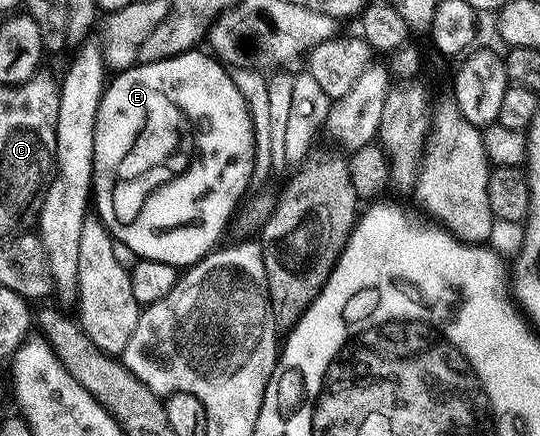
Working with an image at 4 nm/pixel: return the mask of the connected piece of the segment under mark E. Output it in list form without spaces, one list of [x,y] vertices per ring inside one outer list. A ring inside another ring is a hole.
[[[192,49],[169,57],[165,61],[156,63],[139,63],[128,69],[118,72],[108,82],[101,97],[101,105],[97,109],[97,125],[93,133],[93,211],[97,218],[107,227],[111,238],[117,242],[124,242],[140,259],[165,261],[165,265],[173,265],[186,269],[201,262],[210,251],[216,250],[223,230],[232,222],[239,202],[247,191],[247,186],[253,182],[255,174],[255,150],[257,148],[257,132],[251,127],[249,109],[241,93],[232,79],[232,72],[218,58],[212,57],[206,50]]]

